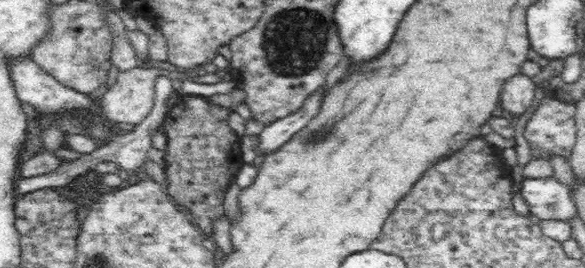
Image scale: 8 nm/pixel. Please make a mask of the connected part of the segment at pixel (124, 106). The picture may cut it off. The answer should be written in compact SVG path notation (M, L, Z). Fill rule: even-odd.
M140 66L129 70L119 70L115 84L98 101L99 116L110 124L119 122L119 124L137 126L143 122L154 105L154 86L158 78L157 74L159 74L157 70L147 70Z

